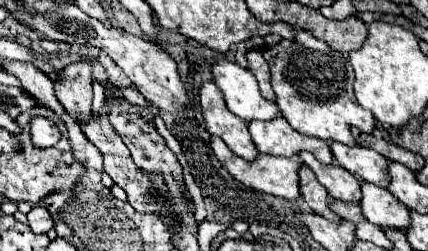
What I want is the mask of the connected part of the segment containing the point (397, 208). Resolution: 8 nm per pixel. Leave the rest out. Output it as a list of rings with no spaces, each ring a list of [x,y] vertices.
[[[361,182],[363,198],[361,198],[361,210],[363,216],[381,228],[397,228],[407,230],[409,228],[409,208],[401,204],[389,190],[373,186],[369,182]]]

